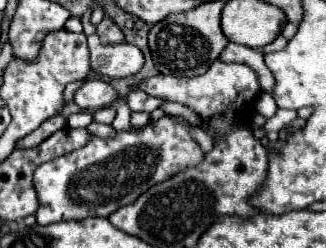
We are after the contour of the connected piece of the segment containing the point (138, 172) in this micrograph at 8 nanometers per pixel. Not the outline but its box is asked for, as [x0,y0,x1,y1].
[34,116,202,224]

